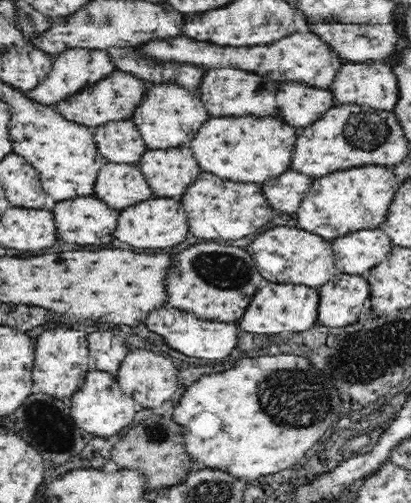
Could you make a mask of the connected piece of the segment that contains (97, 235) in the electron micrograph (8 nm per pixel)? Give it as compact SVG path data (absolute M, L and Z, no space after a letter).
M76 196L68 200L52 202L51 213L56 220L58 236L68 244L106 244L114 236L118 210L112 210L103 200L94 200L88 196Z

